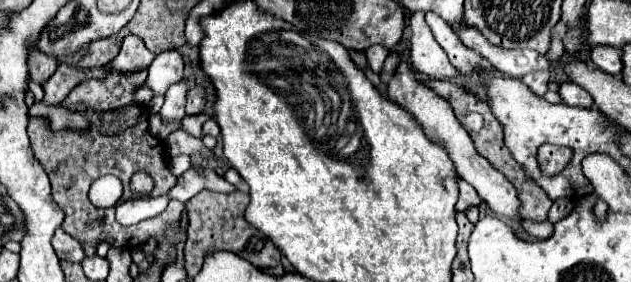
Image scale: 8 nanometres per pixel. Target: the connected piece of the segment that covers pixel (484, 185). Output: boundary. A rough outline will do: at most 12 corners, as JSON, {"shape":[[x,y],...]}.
{"shape":[[389,54],[381,80],[447,148],[457,172],[497,216],[521,224],[519,196],[475,152],[451,104]]}

